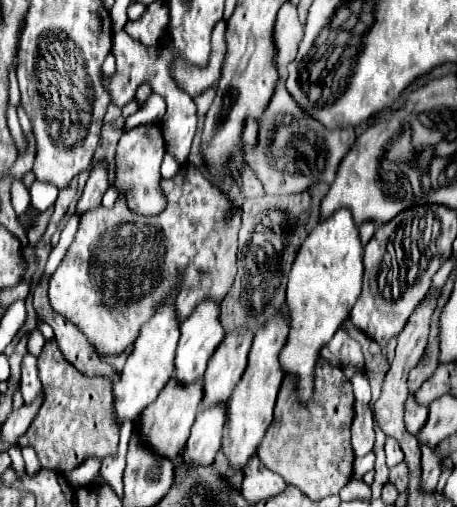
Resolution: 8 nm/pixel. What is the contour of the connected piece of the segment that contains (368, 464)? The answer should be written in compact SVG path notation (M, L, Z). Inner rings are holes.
M373 451L369 452L364 457L356 457L353 462L353 476L356 476L356 479L362 479L367 472L373 470L375 458L376 457Z

